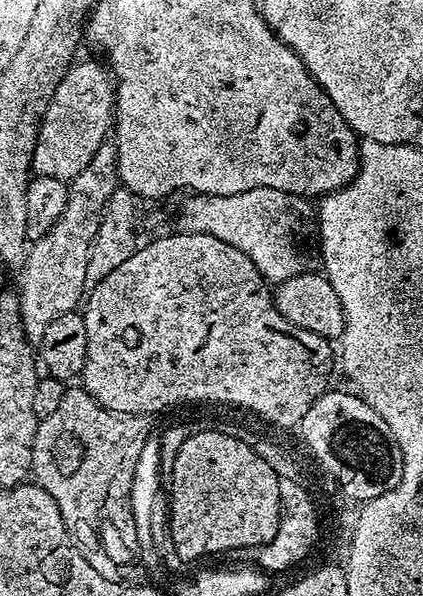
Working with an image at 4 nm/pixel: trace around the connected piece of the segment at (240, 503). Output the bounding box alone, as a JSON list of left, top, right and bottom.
[168,431,280,560]

